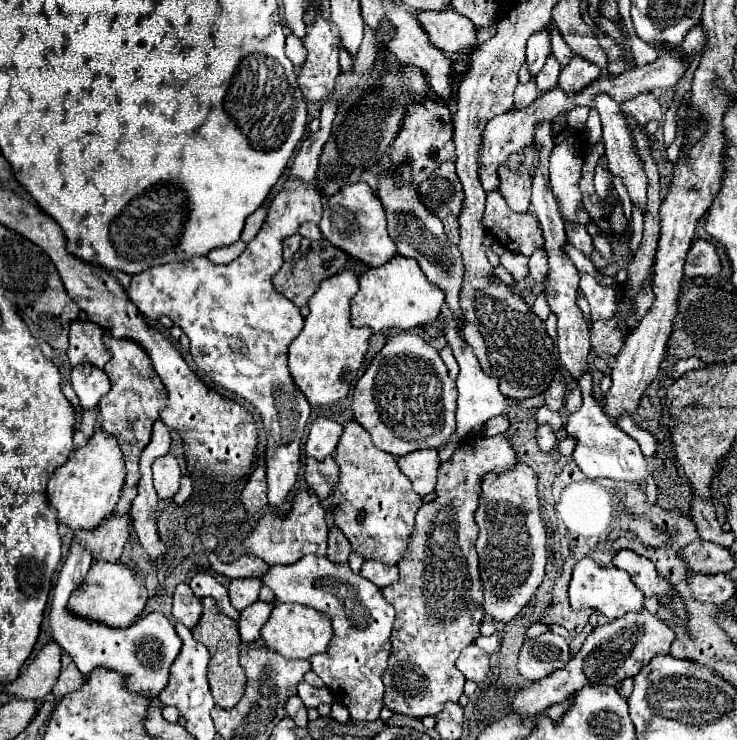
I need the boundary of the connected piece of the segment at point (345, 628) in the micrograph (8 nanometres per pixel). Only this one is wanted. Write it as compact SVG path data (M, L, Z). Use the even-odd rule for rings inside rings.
M304 556L290 566L270 566L264 576L260 576L260 582L272 588L280 602L298 602L330 618L334 638L324 654L310 658L312 670L332 690L336 702L348 708L352 720L376 720L382 710L382 674L388 666L390 632L394 624L394 608L382 598L380 588L360 574L354 574L348 566L334 564L320 556Z

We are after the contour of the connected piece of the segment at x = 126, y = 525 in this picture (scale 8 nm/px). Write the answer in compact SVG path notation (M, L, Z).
M110 516L92 532L76 532L74 540L88 546L96 562L118 562L124 544L130 540L130 516Z

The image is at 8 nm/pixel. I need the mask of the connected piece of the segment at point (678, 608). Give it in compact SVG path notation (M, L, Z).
M618 550L618 554L614 556L612 564L616 568L626 570L630 574L632 582L646 594L646 598L650 598L650 596L664 598L664 596L670 596L672 594L674 596L672 602L670 600L662 600L662 602L668 602L678 616L684 612L682 600L676 596L676 592L670 588L670 584L664 578L658 576L654 564L648 558L644 558L640 554L634 554L632 550Z

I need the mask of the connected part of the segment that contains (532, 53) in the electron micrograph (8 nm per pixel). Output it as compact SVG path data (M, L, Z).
M540 30L532 34L532 38L528 40L528 48L526 48L526 64L532 76L536 76L542 70L550 52L552 50L550 50L550 40L548 40L548 30Z

